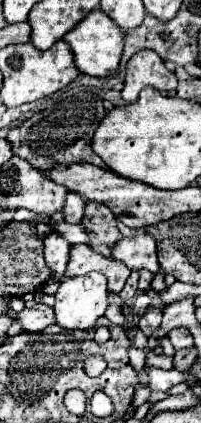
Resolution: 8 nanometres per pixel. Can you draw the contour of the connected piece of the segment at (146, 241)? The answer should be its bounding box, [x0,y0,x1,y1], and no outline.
[112,228,160,274]

